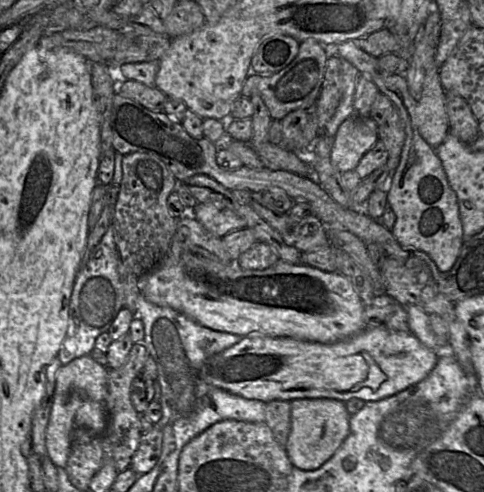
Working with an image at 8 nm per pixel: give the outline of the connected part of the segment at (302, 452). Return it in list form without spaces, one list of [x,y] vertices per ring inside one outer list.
[[[298,399],[290,401],[291,431],[285,447],[294,467],[313,471],[328,461],[349,435],[350,414],[345,403],[335,399]]]

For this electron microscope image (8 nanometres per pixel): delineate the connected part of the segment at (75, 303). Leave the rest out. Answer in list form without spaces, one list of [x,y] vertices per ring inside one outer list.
[[[111,224],[93,248],[85,266],[77,273],[70,298],[67,330],[58,353],[62,366],[76,358],[89,355],[95,348],[96,338],[108,332],[119,311],[124,307],[124,291],[118,273],[119,261],[114,228]]]

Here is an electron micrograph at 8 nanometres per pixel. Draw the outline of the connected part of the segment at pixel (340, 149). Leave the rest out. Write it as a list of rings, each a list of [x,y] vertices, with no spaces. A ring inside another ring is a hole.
[[[353,115],[348,117],[339,127],[332,141],[332,164],[342,173],[355,170],[362,157],[379,140],[378,125],[371,117]]]

